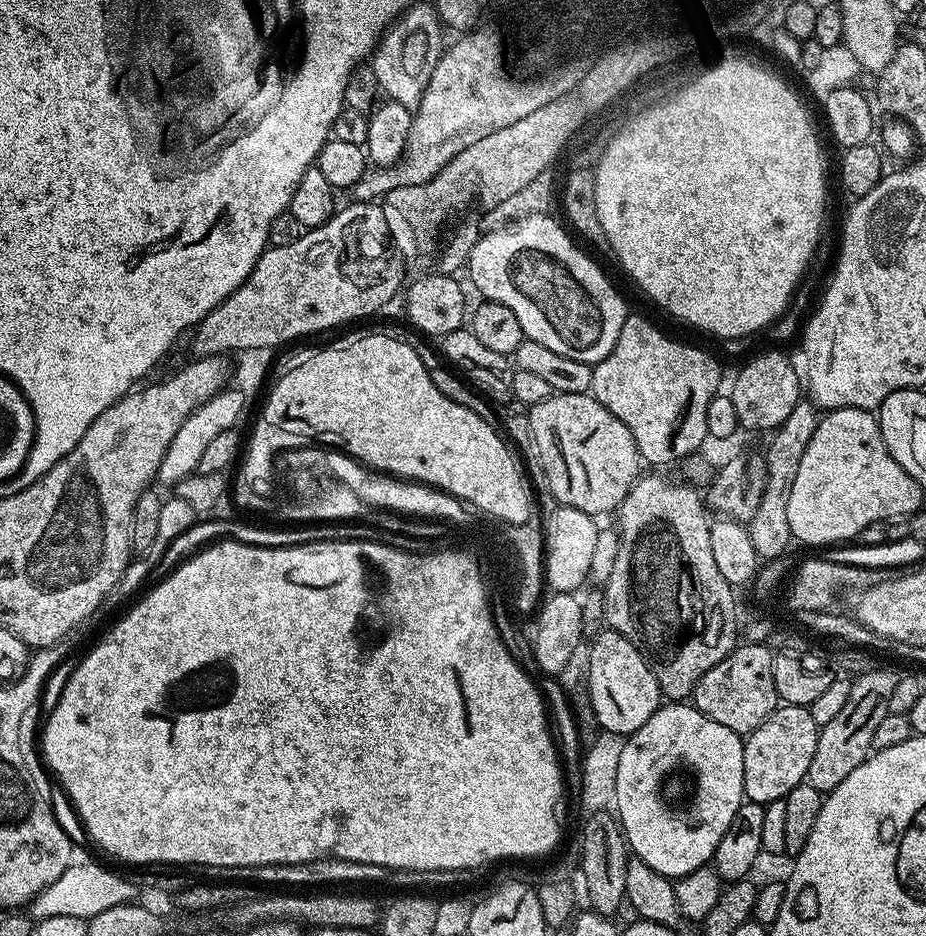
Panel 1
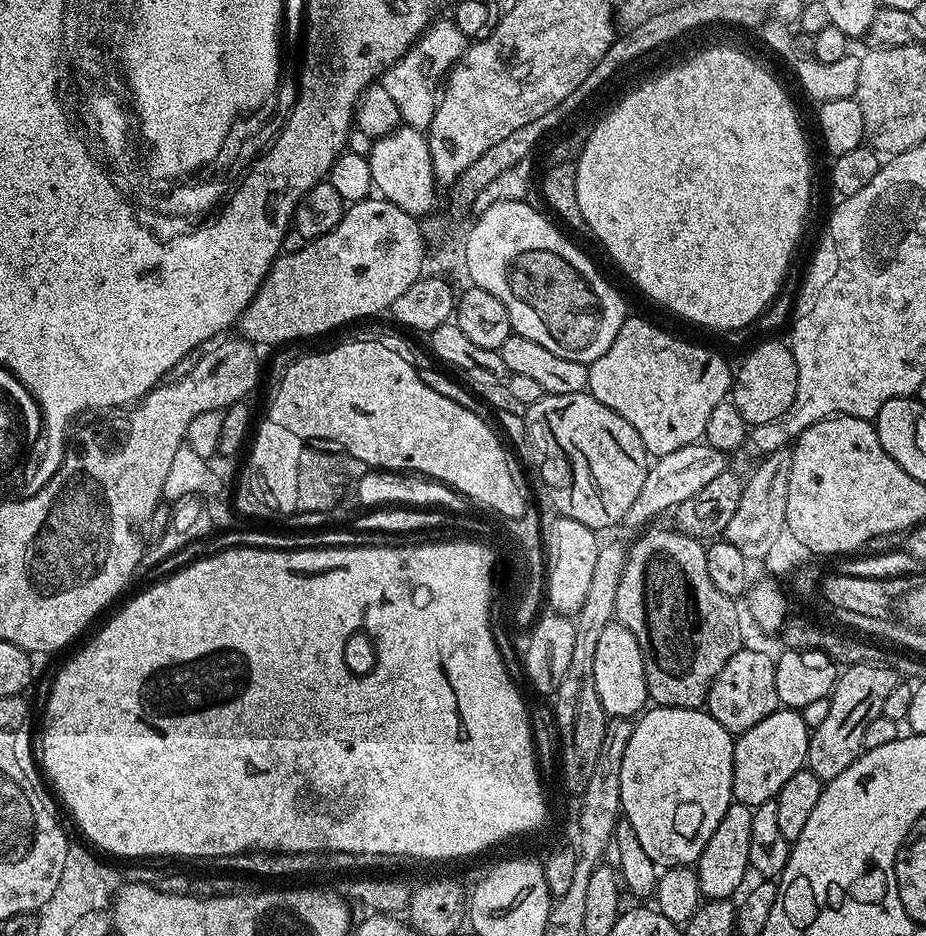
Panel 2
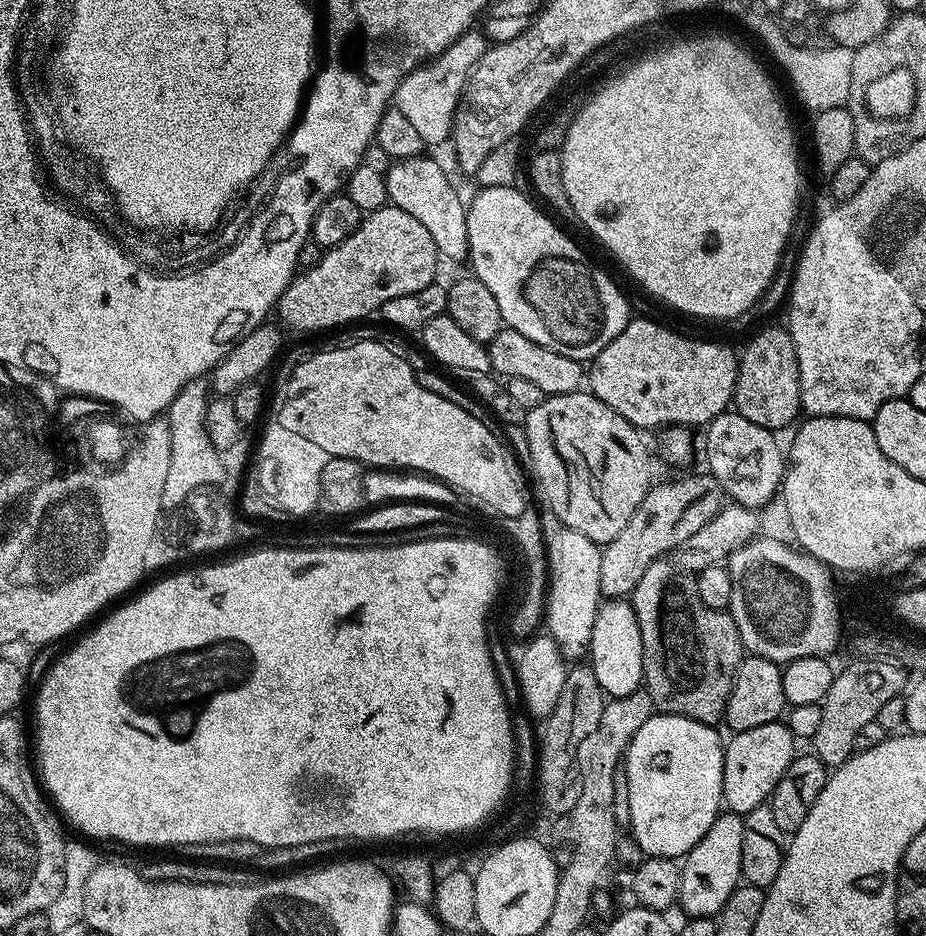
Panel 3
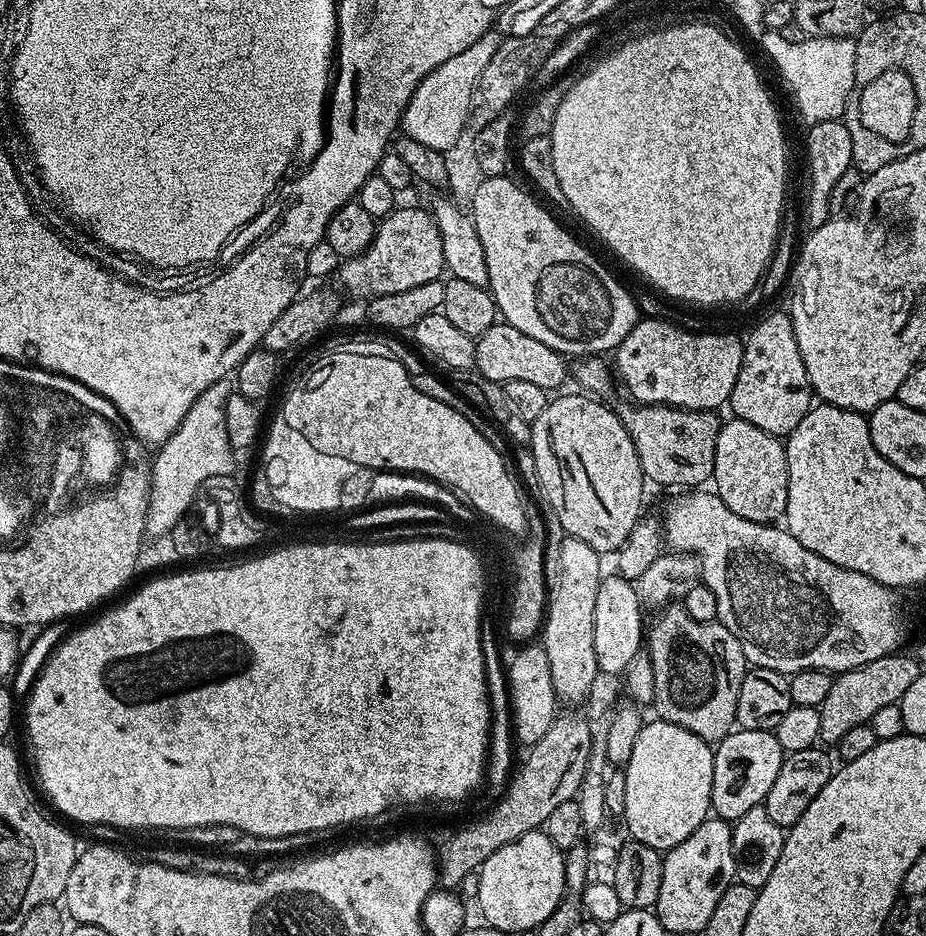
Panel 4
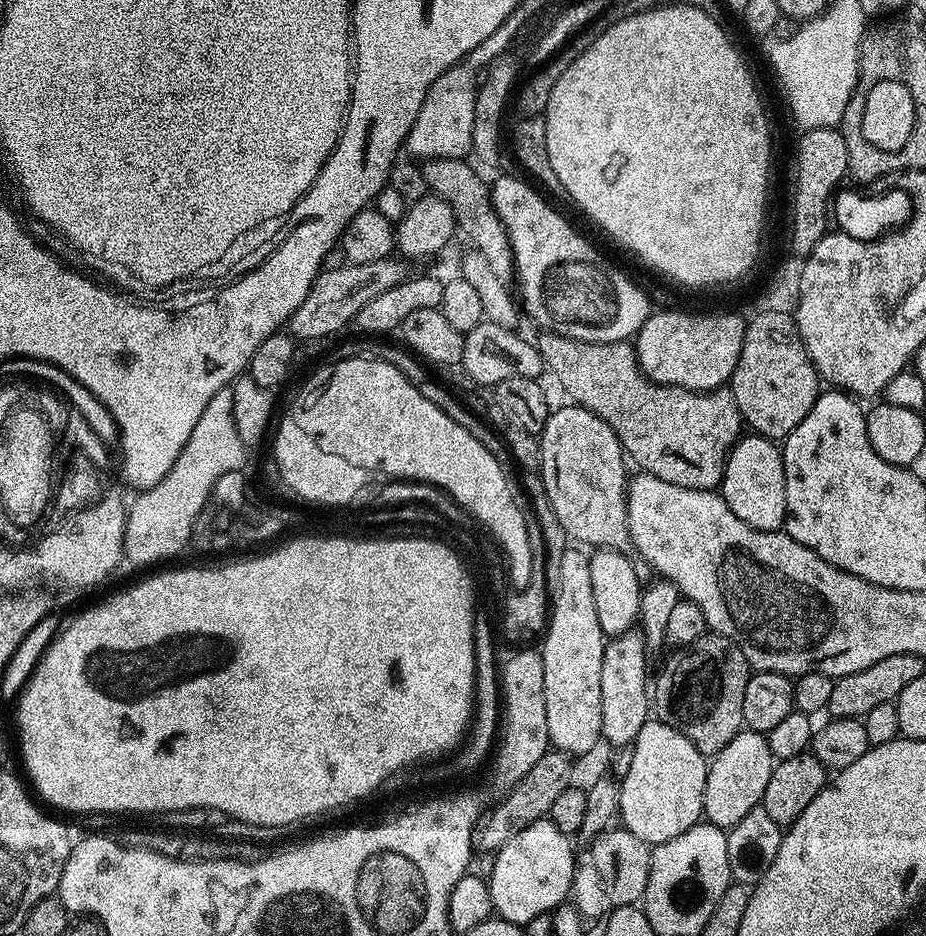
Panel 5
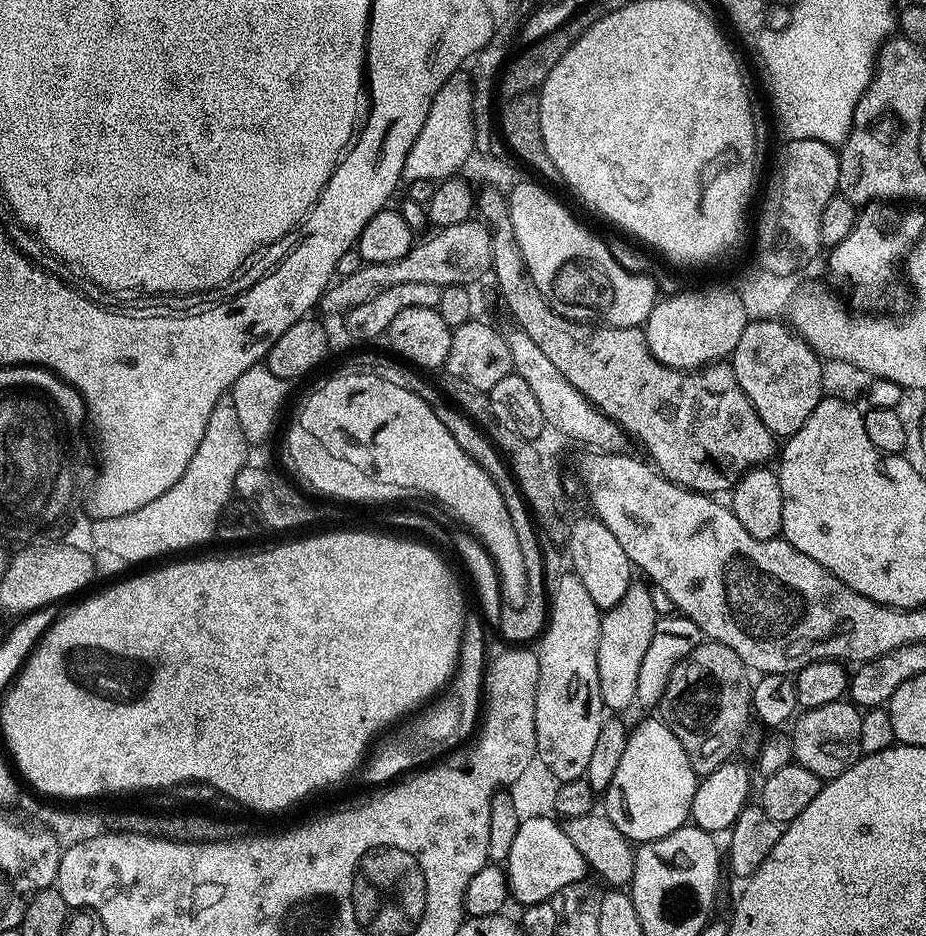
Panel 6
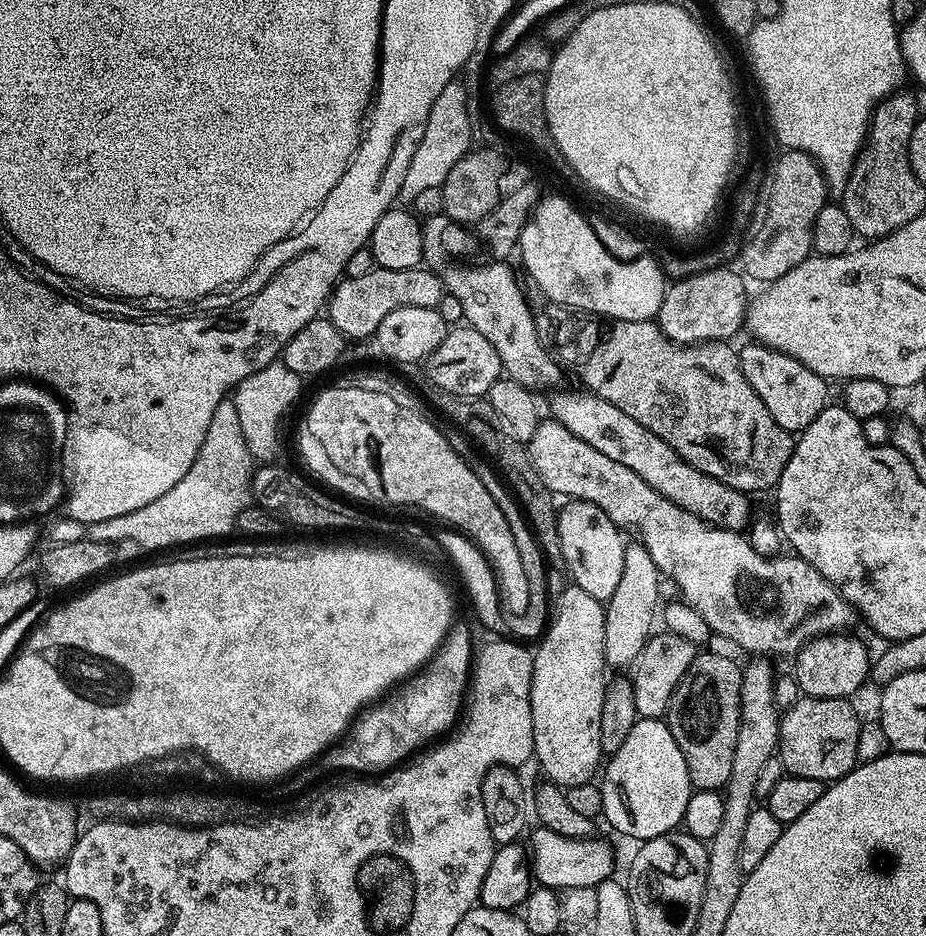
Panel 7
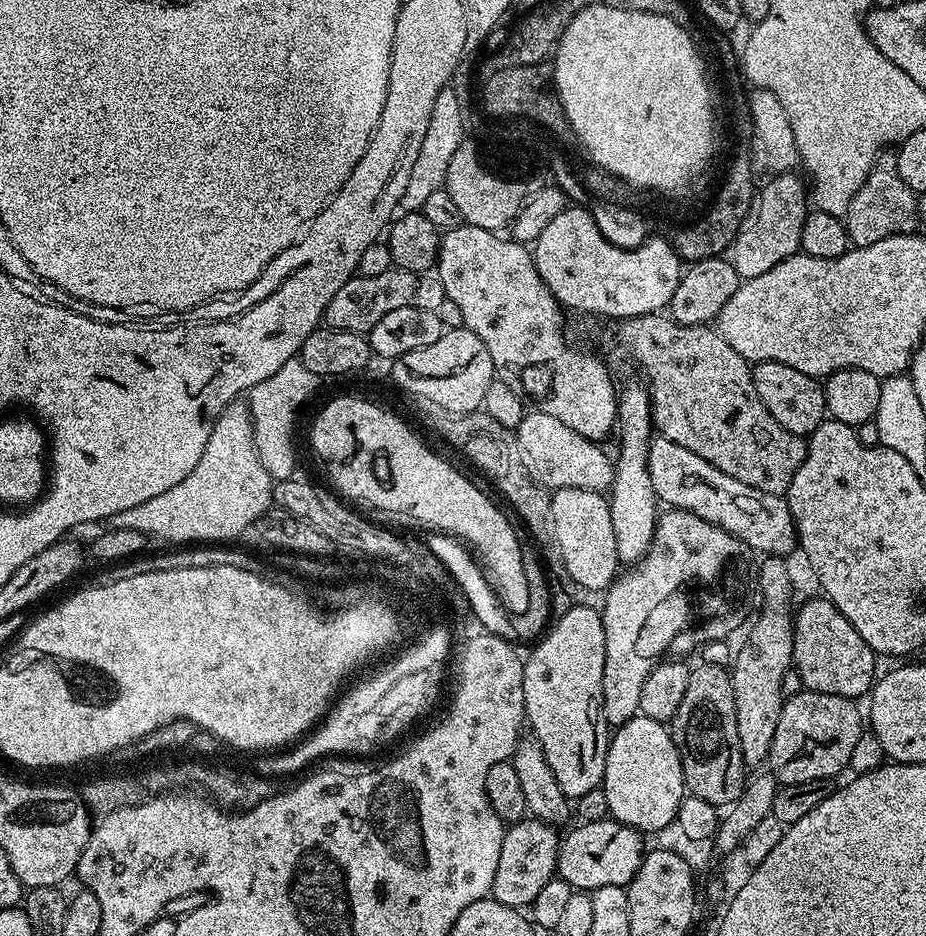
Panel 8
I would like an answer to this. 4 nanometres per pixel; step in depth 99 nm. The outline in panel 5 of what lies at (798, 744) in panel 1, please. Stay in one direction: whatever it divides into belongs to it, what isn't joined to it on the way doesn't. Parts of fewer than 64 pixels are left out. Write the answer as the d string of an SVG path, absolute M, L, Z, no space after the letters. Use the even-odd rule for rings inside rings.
M741 730L731 742L722 746L717 756L711 757L706 774L703 819L725 830L742 822L742 818L746 818L746 814L750 814L750 810L757 808L763 801L766 782L770 782L773 767L774 757L767 735Z

